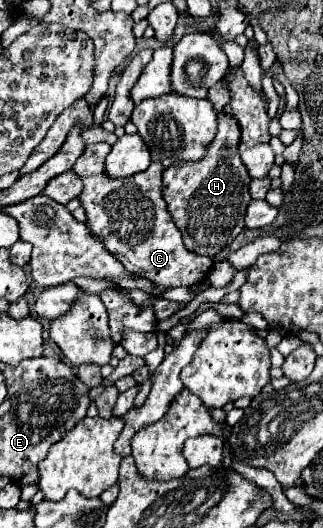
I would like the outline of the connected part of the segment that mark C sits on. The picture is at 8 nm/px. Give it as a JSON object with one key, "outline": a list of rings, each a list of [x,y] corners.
{"outline":[[[108,143],[86,145],[84,153],[72,167],[72,171],[84,181],[80,201],[86,209],[86,225],[90,231],[104,241],[110,253],[120,257],[128,271],[150,279],[156,285],[154,295],[166,287],[188,287],[204,281],[212,269],[212,259],[196,255],[184,247],[182,235],[178,233],[162,197],[162,165],[156,165],[154,161],[142,173],[124,179],[110,179],[108,173],[104,173],[104,161],[108,153]]]}

